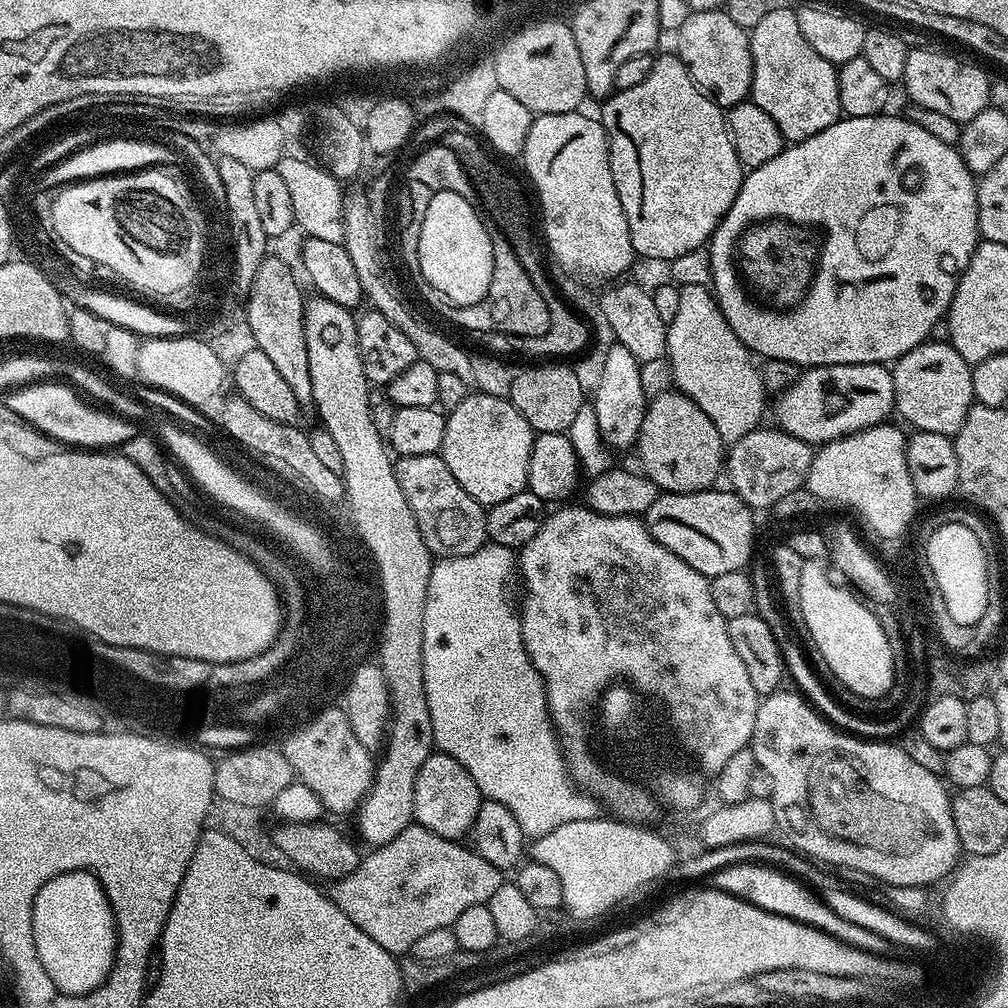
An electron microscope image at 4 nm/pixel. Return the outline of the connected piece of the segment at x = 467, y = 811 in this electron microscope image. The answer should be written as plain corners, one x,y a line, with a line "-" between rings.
439,750
422,762
418,778
414,782
414,820
426,830
438,834
438,838
463,841
471,833
474,818
478,818
482,797
474,778
453,756

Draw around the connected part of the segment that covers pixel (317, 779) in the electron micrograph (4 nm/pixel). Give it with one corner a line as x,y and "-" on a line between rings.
324,706
319,709
320,712
313,720
305,722
301,728
296,728
282,744
282,751
285,758
290,762
295,772
295,779
299,783
310,786
310,790
314,790
314,794
318,794
318,798
322,802
325,813
333,812
336,816
344,816
353,811
364,799
372,788
372,777
374,775
374,756
366,746
362,746
362,742
358,742
358,737
354,735
354,730
350,727
350,718
344,712
343,707
328,708
332,706

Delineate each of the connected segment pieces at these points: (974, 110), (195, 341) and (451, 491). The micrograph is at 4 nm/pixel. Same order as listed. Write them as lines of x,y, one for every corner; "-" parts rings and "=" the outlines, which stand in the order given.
913,47
906,58
902,87
908,91
909,101
926,110
946,114
959,122
968,121
989,107
990,76
976,64
967,64
948,52
935,52
932,48
=
189,334
157,336
139,341
136,354
136,375
148,383
149,389
168,392
191,406
201,406
216,392
216,380
224,380
219,354
207,339
=
414,454
413,456
402,456
395,461
396,477
398,486
402,486
402,494
414,514
414,522
422,534
422,542
428,547
433,557
443,558
445,556
465,556
474,554
483,548
488,540
486,530
486,508
479,504
462,486
458,486
458,478
450,474
450,466
438,454

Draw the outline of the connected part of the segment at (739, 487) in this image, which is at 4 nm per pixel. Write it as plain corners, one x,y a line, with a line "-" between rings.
761,426
727,449
726,480
728,476
731,491
749,508
770,510
780,498
807,485
813,455
813,445
774,426

